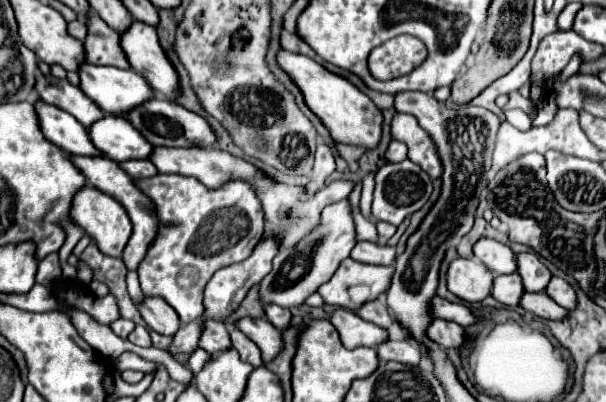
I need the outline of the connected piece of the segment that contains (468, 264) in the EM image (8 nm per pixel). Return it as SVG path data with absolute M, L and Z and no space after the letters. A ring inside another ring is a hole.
M457 257L447 269L447 289L463 301L483 301L491 293L491 285L491 271L475 259Z

